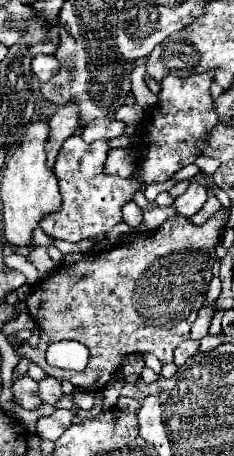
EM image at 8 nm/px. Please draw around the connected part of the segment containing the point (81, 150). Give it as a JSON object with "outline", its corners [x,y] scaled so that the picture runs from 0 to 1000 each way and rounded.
{"outline":[[[338,294],[295,298],[235,355],[235,382],[252,390],[261,417],[261,461],[192,474],[175,482],[175,504],[218,522],[346,531],[346,526],[432,526],[466,504],[483,504],[517,487],[517,452],[568,434],[568,421],[594,417],[594,399],[577,390],[509,390],[457,386],[440,377],[440,360],[466,333],[457,307],[406,307],[389,316],[355,311]]]}

